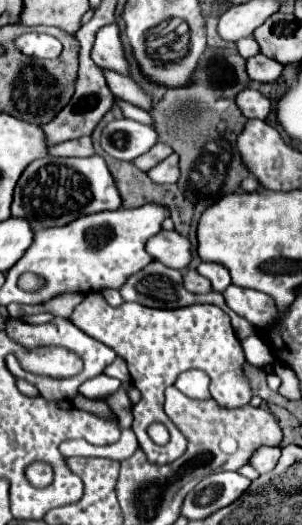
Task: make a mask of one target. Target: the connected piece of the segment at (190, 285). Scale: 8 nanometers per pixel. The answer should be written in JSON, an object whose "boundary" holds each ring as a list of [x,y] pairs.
{"boundary":[[[196,269],[184,271],[184,285],[186,285],[186,289],[190,289],[192,293],[208,293],[208,291],[212,291],[210,281],[208,281],[206,277],[202,277]]]}

